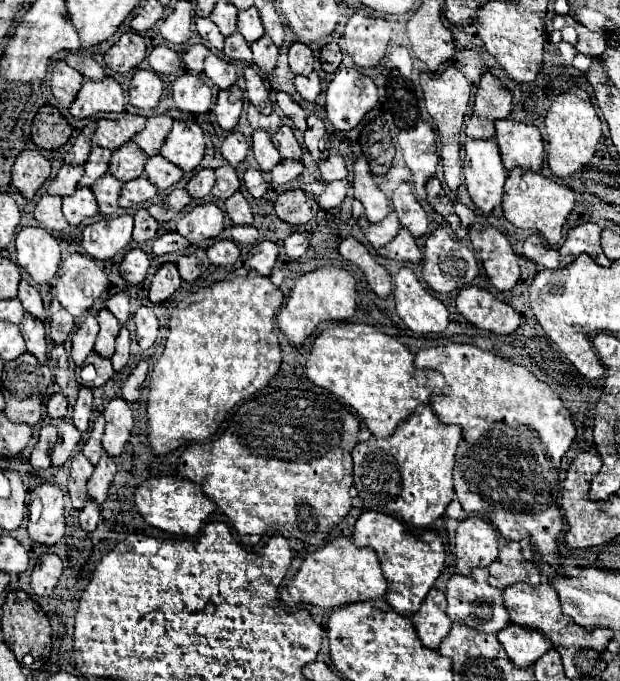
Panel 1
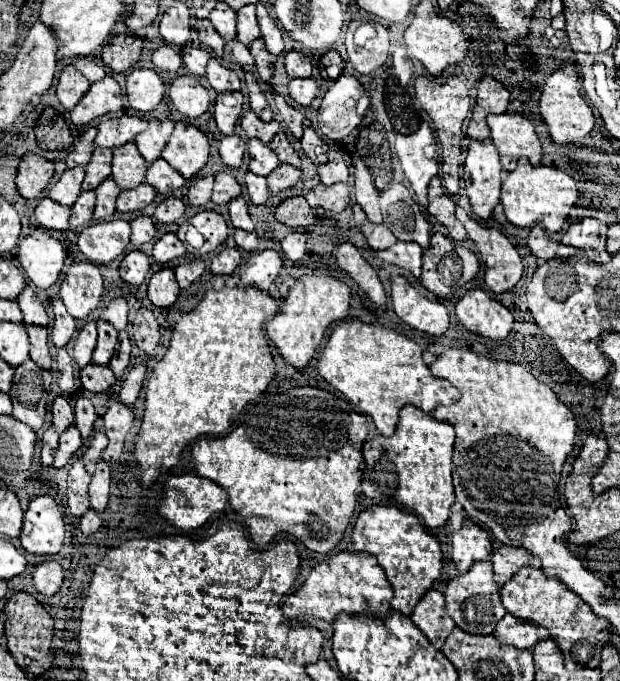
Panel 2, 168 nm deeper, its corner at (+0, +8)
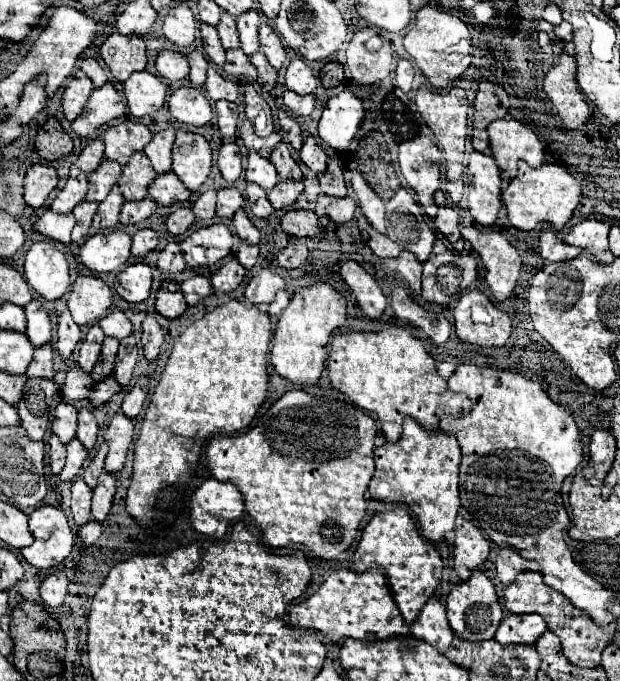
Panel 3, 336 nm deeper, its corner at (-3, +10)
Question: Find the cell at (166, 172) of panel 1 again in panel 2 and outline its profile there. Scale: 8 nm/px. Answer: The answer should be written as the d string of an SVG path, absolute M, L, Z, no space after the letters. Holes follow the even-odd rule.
M160 158L148 168L146 184L150 184L158 194L170 194L170 192L182 188L186 184L186 180L180 178L180 174L176 170L172 170L172 166L168 166L168 162L164 162Z

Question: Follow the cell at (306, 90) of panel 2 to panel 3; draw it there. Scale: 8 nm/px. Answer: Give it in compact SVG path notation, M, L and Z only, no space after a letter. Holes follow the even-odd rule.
M285 90L283 92L283 102L297 116L309 116L313 112L313 108L315 108L315 94L301 96L301 94L295 94L295 92Z

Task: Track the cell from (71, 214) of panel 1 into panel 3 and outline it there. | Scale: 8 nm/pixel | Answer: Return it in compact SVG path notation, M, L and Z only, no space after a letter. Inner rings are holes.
M83 200L83 204L77 204L77 206L75 206L75 210L73 210L73 216L75 216L75 220L77 220L77 224L75 224L75 228L73 228L73 240L75 240L75 242L79 242L83 236L87 236L95 212L97 212L97 204L95 204L95 202Z

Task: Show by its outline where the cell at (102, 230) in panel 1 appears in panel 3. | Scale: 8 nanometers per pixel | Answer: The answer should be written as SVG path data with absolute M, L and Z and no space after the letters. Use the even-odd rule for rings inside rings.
M113 230L87 238L81 246L81 260L95 272L117 272L131 256L131 236L125 230Z

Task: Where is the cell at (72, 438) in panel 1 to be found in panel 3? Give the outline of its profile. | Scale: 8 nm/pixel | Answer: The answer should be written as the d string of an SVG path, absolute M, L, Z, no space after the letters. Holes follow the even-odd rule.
M73 438L71 444L67 444L67 462L65 462L59 478L61 480L73 480L81 472L87 454L89 454L89 450L83 444L79 444L77 438Z

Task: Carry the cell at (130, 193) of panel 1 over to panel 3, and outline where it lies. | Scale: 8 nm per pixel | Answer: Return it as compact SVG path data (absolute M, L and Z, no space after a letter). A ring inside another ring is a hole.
M149 196L145 200L133 200L125 202L121 208L121 224L135 224L147 216L151 216L157 208L157 202L151 200Z

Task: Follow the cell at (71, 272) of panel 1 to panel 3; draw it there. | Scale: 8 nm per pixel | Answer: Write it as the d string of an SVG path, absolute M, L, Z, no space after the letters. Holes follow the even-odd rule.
M77 276L71 294L67 296L67 306L73 320L79 326L93 324L105 316L111 306L111 288L97 276Z

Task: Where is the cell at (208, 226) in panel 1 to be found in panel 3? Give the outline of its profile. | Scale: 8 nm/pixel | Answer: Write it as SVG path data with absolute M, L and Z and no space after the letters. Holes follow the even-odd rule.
M211 224L211 226L203 226L199 230L195 230L193 234L189 234L183 242L181 242L181 250L185 256L185 262L189 268L193 268L193 258L191 258L191 246L201 244L205 248L207 254L207 264L213 266L215 262L219 262L221 258L225 258L231 248L233 248L233 236L229 232L229 228L225 224Z

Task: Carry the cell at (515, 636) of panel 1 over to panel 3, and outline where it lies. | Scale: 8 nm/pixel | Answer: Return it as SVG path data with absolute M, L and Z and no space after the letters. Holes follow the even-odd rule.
M507 614L495 632L495 640L499 644L535 644L545 630L547 624L539 614Z

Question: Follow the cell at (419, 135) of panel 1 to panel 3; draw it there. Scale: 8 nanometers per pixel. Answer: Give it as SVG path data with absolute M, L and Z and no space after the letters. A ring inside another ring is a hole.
M419 134L413 140L405 140L403 144L395 144L395 159L399 162L401 174L405 176L407 184L417 192L419 204L425 208L429 216L437 214L437 206L433 200L435 190L439 190L439 176L441 176L441 152L437 144Z

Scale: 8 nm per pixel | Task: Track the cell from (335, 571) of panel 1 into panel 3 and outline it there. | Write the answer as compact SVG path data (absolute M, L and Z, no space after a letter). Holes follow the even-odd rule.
M351 568L333 570L313 596L309 596L305 602L293 602L289 606L289 622L291 626L321 630L331 642L337 642L341 638L375 642L387 640L397 634L409 634L409 628L405 626L391 596L387 578L379 568L371 568L361 574Z

